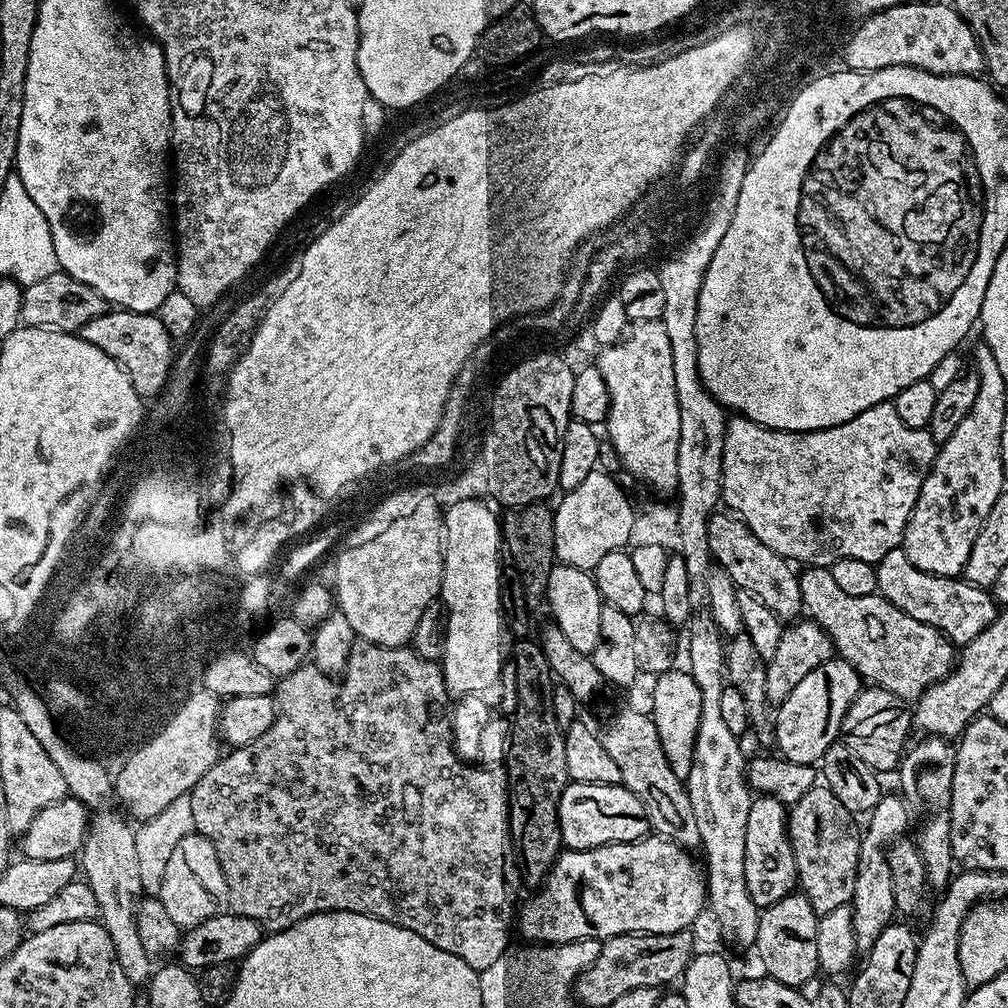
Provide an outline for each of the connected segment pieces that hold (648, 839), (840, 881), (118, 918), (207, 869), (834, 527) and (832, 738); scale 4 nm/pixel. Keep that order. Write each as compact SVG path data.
M649 834L642 840L634 842L622 842L621 844L607 844L601 848L591 848L581 852L561 851L552 864L552 869L544 877L542 883L535 889L536 892L528 901L521 903L518 908L518 932L525 936L525 941L535 942L540 946L550 944L569 944L575 940L586 940L595 938L601 942L608 939L609 936L625 936L631 932L649 932L650 934L674 934L691 929L692 923L700 916L700 911L706 908L706 872L699 863L695 864L691 860L689 853L681 848L673 840L666 840L663 836Z
M826 786L806 790L806 794L788 808L788 837L794 850L798 888L810 906L814 906L817 917L852 902L862 835L856 820L854 813L846 810Z
M119 811L116 812L104 812L89 823L84 844L78 853L78 868L90 890L94 890L94 898L98 898L98 920L103 924L106 934L110 934L110 942L114 942L114 954L118 958L118 966L122 966L122 974L132 985L144 986L153 976L154 960L142 946L136 925L138 901L142 896L142 877L138 875L133 825Z
M199 834L182 838L166 862L166 874L162 877L159 900L170 917L182 930L194 927L206 918L214 918L228 908L228 887L218 862L218 854L212 843Z
M890 402L875 404L866 410L862 410L862 414L858 414L838 426L830 426L829 428L814 430L813 432L774 430L773 428L762 426L750 418L736 414L728 421L728 436L724 439L720 498L723 507L729 513L739 516L744 521L744 525L757 538L762 542L766 542L766 546L770 546L770 550L774 550L789 562L795 562L800 566L826 568L831 566L835 560L841 560L849 556L850 558L858 558L867 564L876 565L890 550L903 545L904 531L908 525L908 519L914 510L914 502L918 502L918 494L922 490L922 482L932 468L937 447L935 438L929 434L927 428L906 426L906 422L902 422L902 418L898 418L898 410L894 410L894 406Z
M842 659L827 660L822 666L810 670L810 674L806 674L806 678L802 678L802 682L790 690L790 698L786 698L775 709L775 751L790 762L819 765L830 745L837 743L846 710L850 710L861 690L860 676Z

